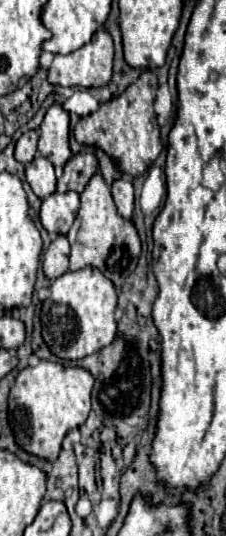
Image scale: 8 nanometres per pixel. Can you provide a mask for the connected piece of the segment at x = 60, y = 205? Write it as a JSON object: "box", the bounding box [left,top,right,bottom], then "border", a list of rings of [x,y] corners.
{"box":[40,191,80,235],"border":[[[74,191],[64,195],[52,193],[42,201],[40,209],[40,223],[52,235],[66,235],[76,219],[76,211],[80,207],[80,197]]]}

